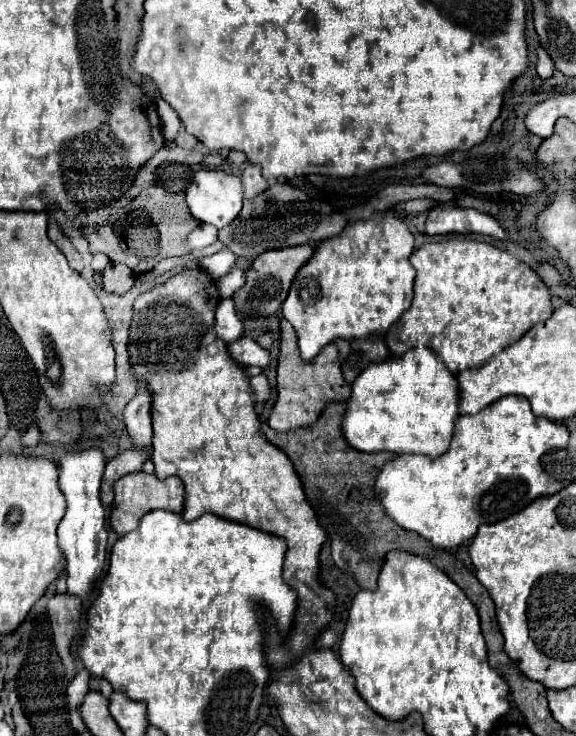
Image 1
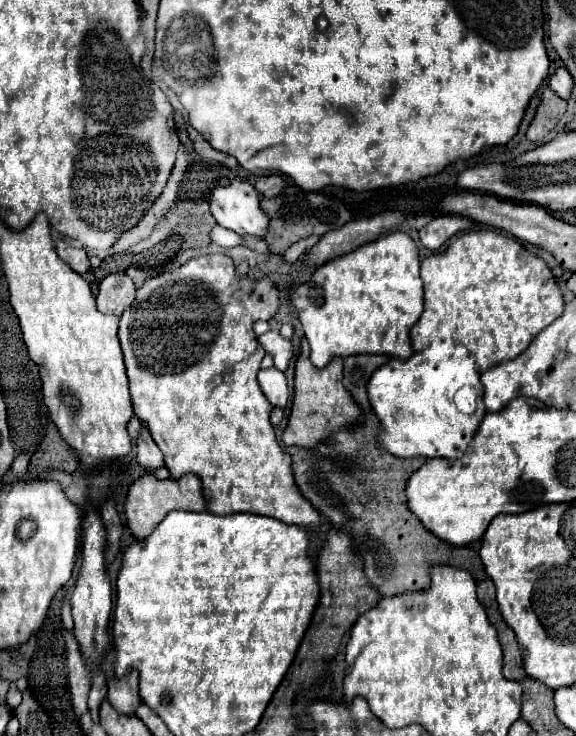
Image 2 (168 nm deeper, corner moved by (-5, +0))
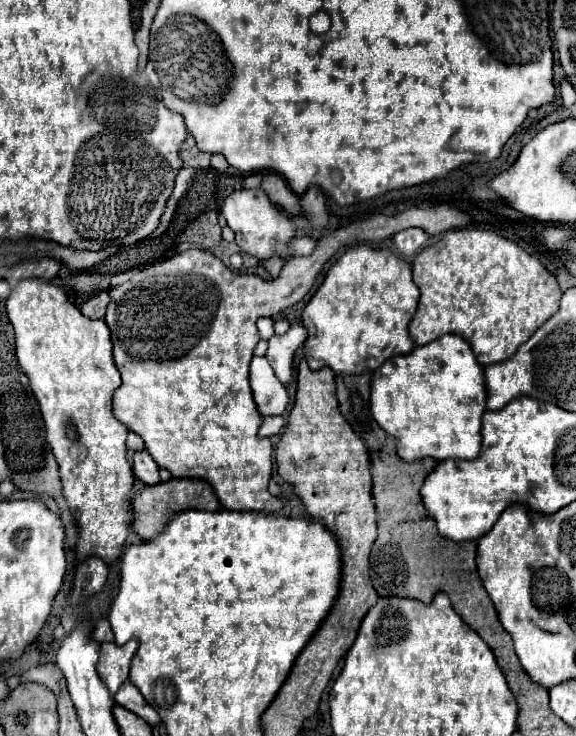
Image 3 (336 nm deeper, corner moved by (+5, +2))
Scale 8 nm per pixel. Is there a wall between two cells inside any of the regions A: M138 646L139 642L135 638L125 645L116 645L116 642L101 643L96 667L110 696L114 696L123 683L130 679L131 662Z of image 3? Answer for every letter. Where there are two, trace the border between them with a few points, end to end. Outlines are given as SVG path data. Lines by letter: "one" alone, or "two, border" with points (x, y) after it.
A: one

